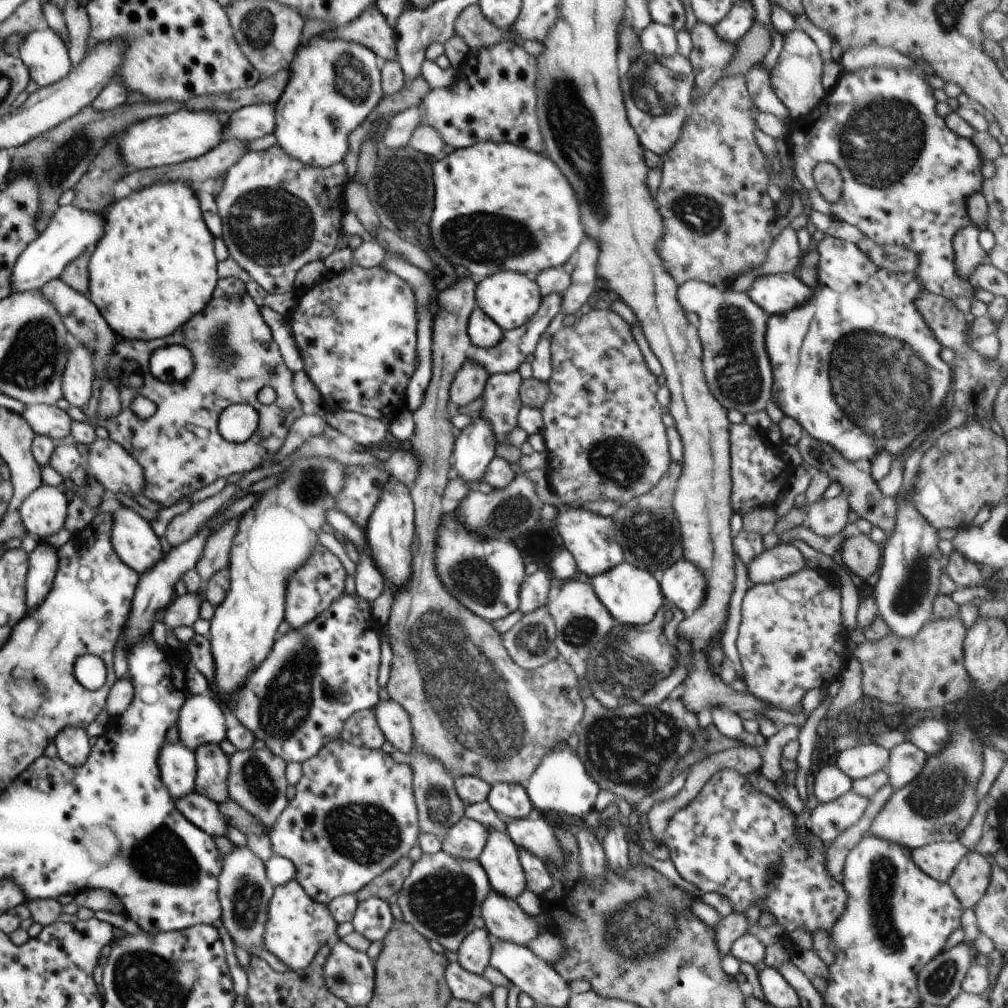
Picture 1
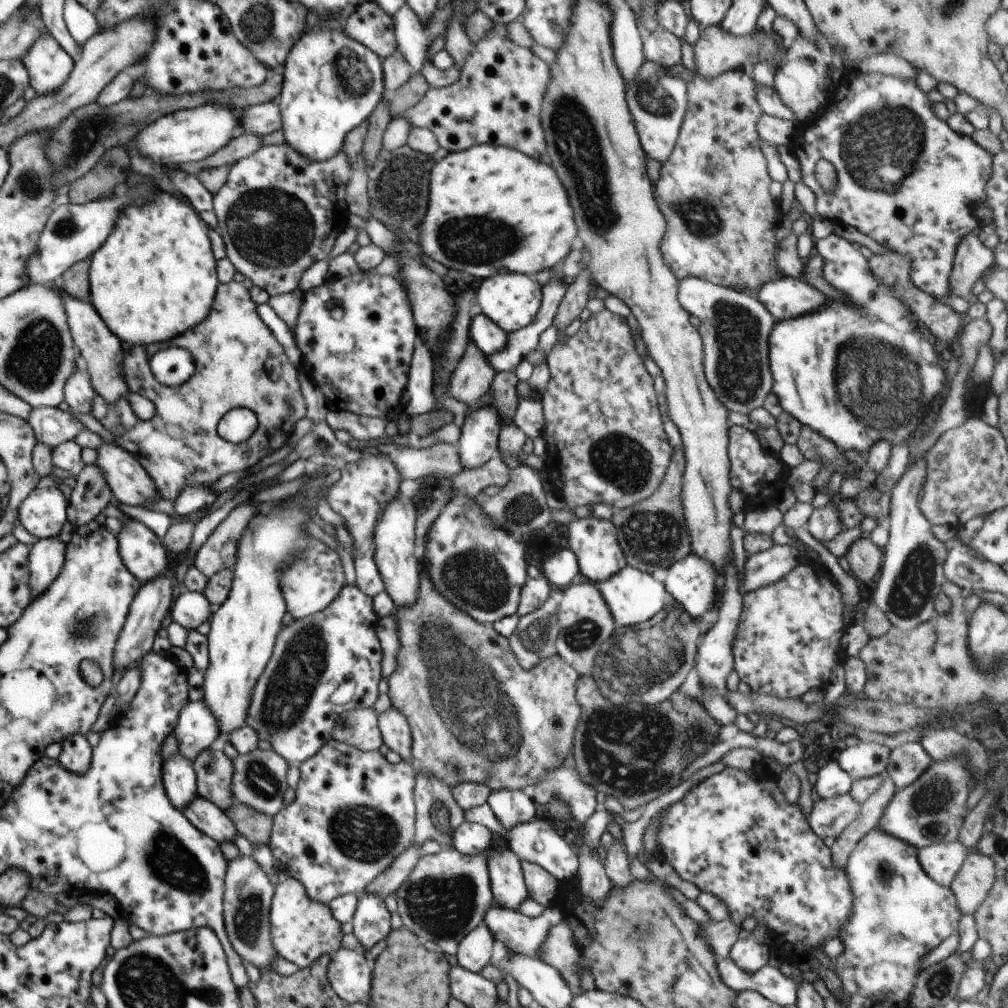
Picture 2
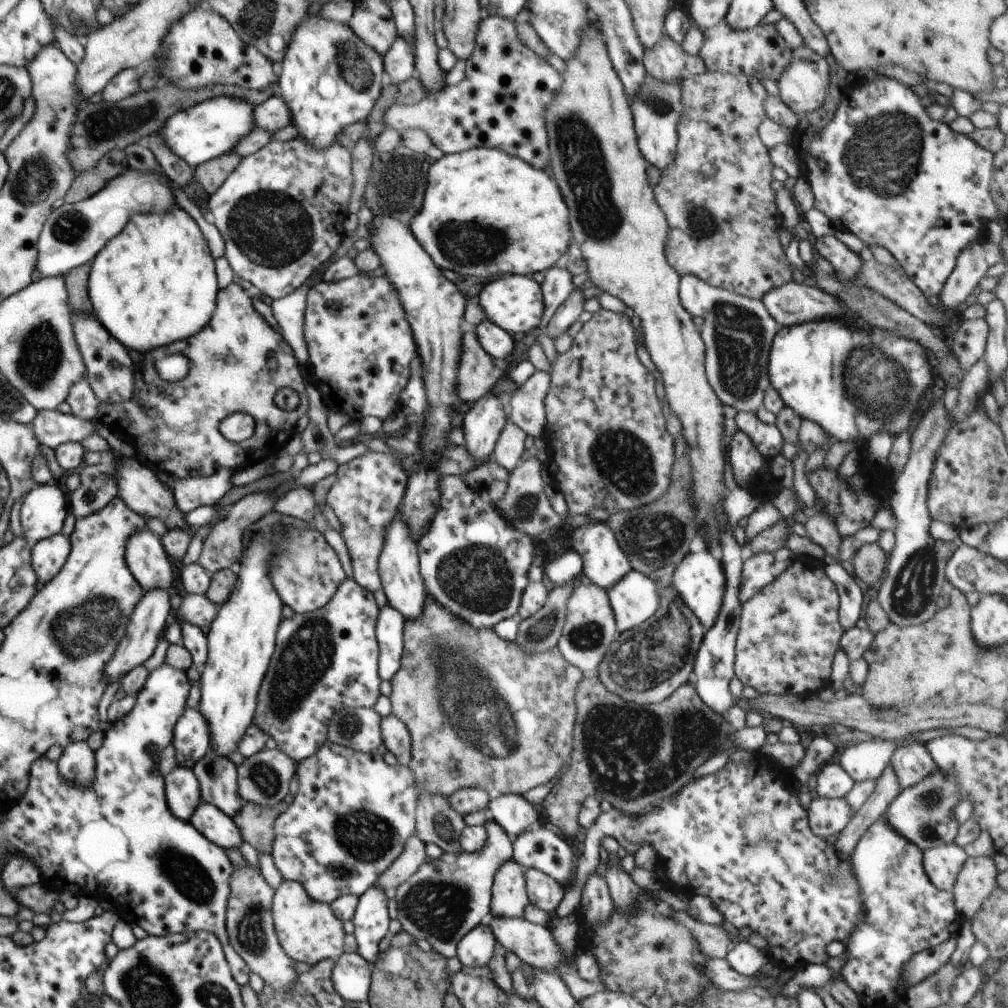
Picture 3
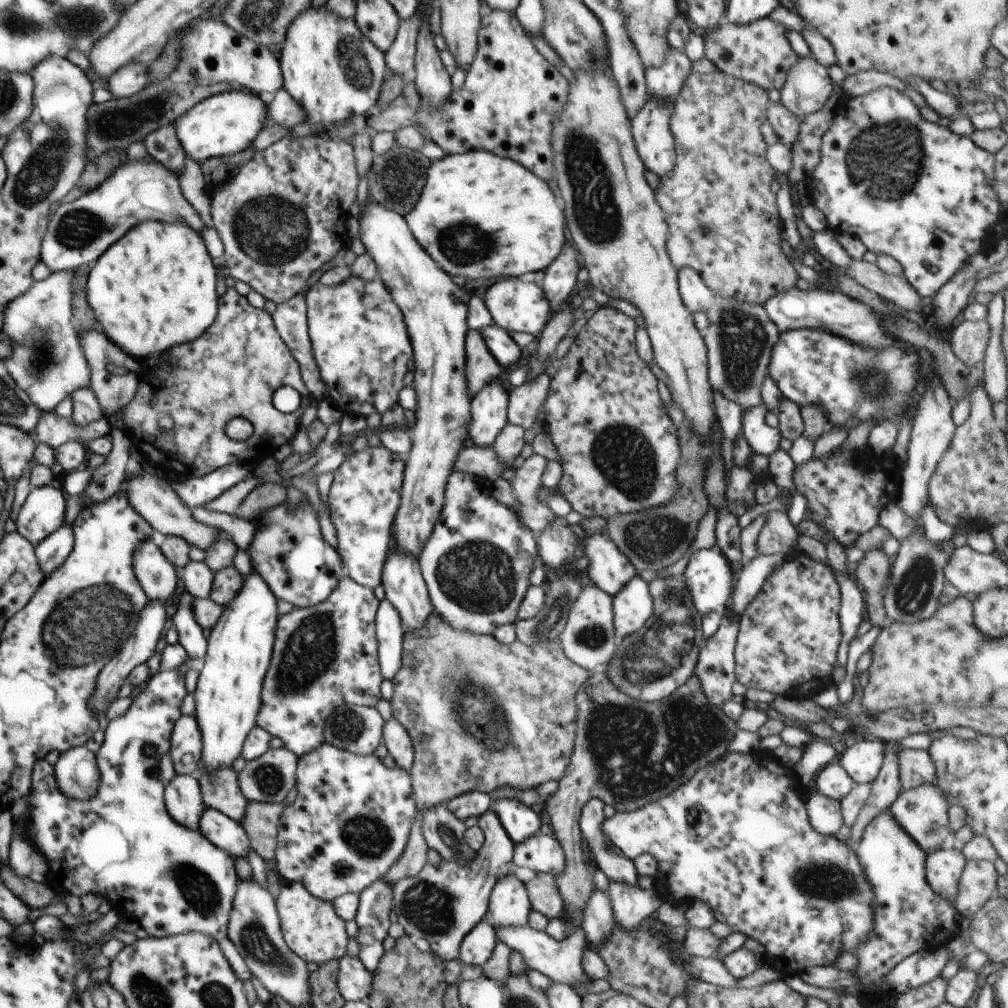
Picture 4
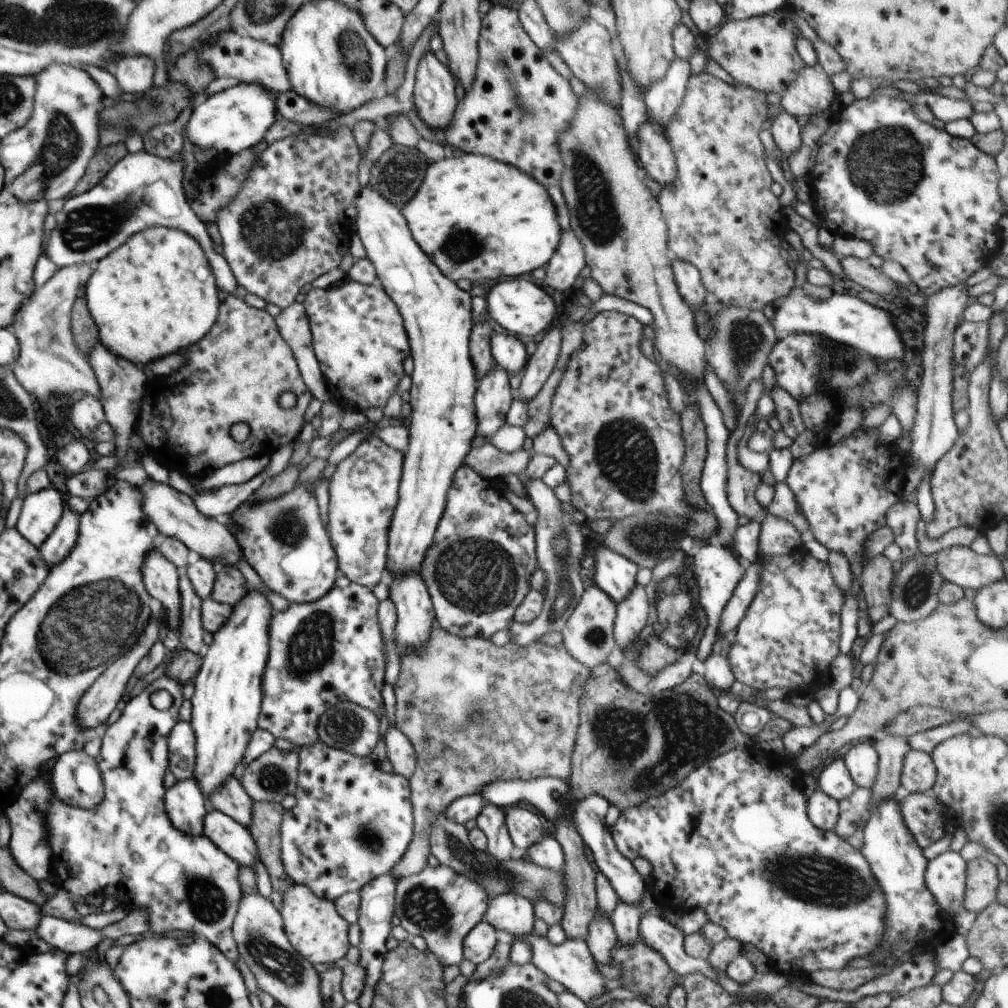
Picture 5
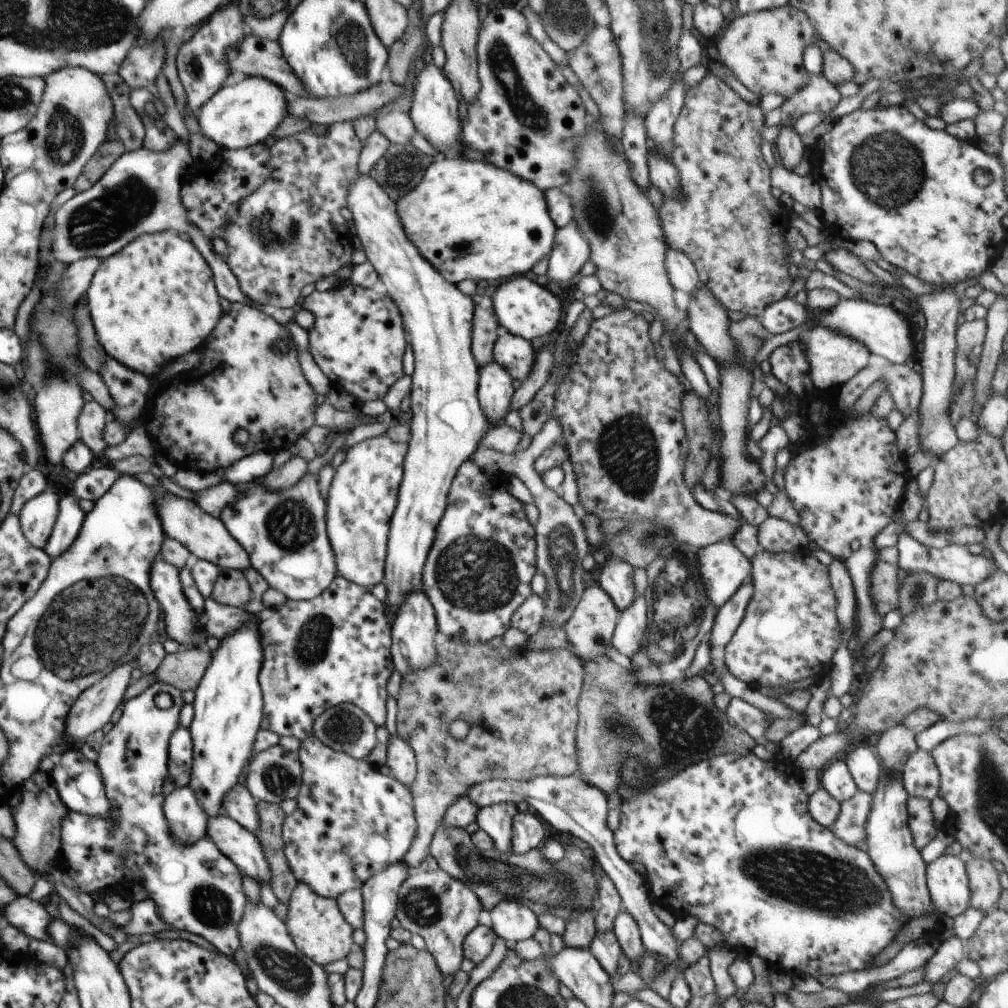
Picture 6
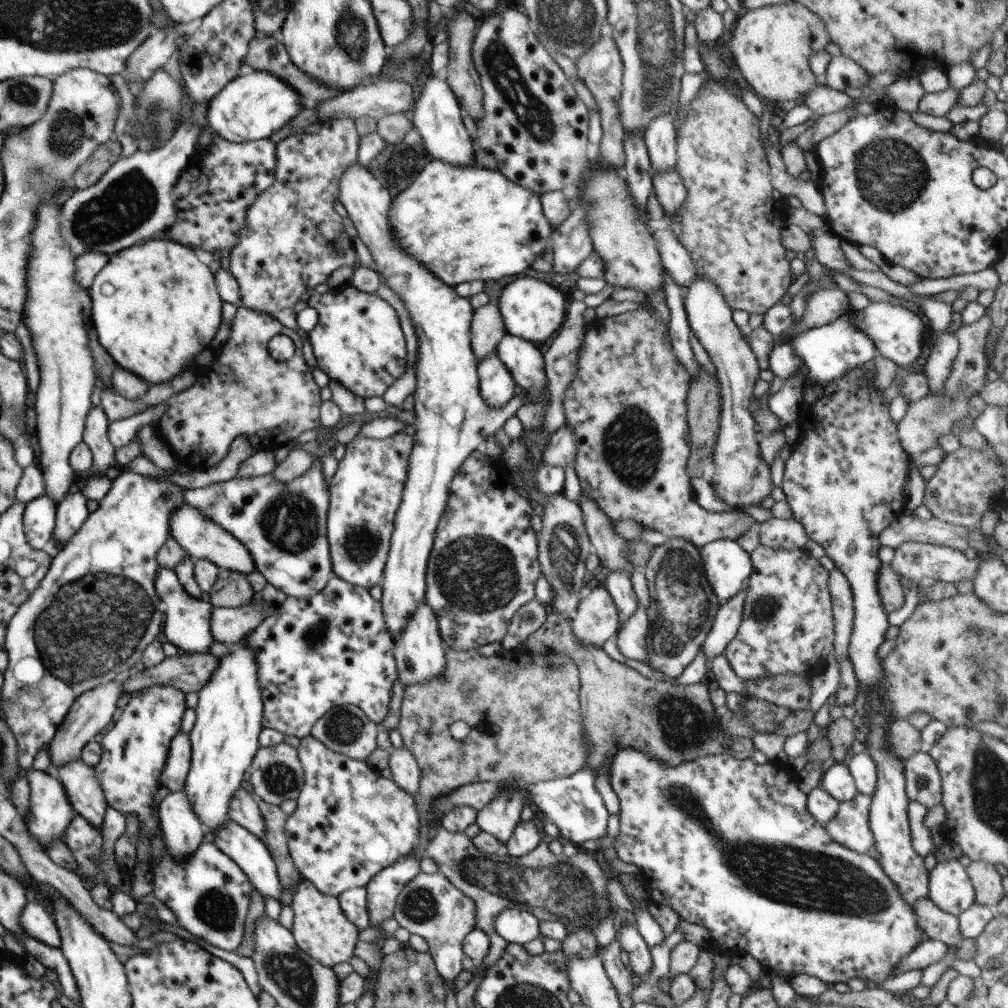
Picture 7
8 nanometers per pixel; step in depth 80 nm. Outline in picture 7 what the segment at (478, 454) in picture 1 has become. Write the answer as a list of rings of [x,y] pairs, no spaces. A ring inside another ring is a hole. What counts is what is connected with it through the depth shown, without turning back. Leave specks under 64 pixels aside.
[[[496,351],[478,360],[477,373],[479,392],[495,409],[502,408],[519,391],[511,371],[504,366]]]

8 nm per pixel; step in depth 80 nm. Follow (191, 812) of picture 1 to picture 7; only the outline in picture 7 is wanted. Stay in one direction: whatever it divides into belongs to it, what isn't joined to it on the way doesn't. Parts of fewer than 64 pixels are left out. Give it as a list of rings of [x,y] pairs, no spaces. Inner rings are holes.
[[[228,820],[211,837],[213,843],[225,854],[228,855],[246,873],[253,887],[265,899],[275,898],[280,902],[283,896],[283,886],[280,882],[277,866],[274,857],[270,854],[268,847],[262,839],[254,836],[249,830],[240,826],[237,822]]]

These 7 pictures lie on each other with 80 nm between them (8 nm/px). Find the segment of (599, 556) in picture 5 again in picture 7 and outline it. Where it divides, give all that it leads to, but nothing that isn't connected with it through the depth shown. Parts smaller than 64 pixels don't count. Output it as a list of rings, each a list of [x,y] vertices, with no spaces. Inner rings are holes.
[[[612,571],[603,584],[615,602],[619,614],[619,622],[623,627],[639,606],[636,593],[632,589],[630,575]]]

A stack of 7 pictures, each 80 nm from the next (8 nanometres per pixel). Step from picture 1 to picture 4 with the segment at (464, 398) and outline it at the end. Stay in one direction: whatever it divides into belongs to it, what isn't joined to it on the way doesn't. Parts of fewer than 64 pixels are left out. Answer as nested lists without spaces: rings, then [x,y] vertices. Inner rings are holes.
[[[468,329],[466,334],[466,384],[473,399],[484,386],[505,374],[505,369],[486,348],[480,329]]]

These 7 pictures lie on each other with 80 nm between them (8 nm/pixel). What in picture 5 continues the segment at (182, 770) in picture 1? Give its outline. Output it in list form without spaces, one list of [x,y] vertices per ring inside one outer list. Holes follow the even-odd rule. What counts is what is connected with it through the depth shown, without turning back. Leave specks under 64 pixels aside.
[[[194,778],[176,781],[165,792],[164,802],[169,822],[174,828],[184,835],[203,834],[203,822],[209,805]]]

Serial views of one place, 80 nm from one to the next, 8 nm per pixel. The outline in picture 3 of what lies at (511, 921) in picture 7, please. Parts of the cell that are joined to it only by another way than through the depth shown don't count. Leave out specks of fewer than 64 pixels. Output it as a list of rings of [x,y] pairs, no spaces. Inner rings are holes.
[[[510,858],[494,876],[491,891],[491,915],[523,918],[530,900],[520,864]]]

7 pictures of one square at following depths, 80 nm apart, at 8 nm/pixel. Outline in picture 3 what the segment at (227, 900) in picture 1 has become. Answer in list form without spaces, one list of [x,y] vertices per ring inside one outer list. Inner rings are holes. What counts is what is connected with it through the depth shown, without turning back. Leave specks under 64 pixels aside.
[[[250,866],[236,868],[230,878],[230,896],[225,911],[225,929],[232,948],[246,962],[251,972],[262,978],[265,984],[274,990],[288,992],[296,978],[296,962],[284,954],[274,930],[272,904],[275,891],[268,886],[258,868]]]

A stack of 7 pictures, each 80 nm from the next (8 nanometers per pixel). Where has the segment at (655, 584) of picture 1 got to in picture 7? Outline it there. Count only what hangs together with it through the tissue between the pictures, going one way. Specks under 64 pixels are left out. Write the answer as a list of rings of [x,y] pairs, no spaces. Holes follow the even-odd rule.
[[[639,604],[636,612],[627,620],[625,625],[620,626],[617,632],[616,642],[620,652],[626,656],[626,658],[632,658],[638,660],[638,662],[645,662],[648,660],[648,635],[655,630],[655,626],[648,621],[646,615],[646,609]]]

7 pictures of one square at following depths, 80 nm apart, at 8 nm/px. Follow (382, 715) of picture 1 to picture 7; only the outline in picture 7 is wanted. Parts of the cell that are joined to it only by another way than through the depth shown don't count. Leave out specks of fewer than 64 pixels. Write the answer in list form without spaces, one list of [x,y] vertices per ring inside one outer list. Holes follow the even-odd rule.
[[[406,748],[391,749],[389,768],[392,771],[393,781],[402,790],[411,794],[417,803],[419,801],[421,768],[418,766],[414,755]]]

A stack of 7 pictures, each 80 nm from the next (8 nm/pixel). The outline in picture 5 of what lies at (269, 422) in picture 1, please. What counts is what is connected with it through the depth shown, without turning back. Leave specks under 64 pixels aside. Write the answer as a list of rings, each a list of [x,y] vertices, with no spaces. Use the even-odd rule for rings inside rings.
[[[228,295],[219,306],[217,321],[210,332],[196,346],[180,352],[188,356],[188,366],[176,372],[176,382],[172,376],[166,384],[148,383],[136,431],[146,442],[148,453],[165,469],[173,469],[187,479],[194,477],[202,481],[216,469],[233,462],[261,454],[271,455],[281,446],[292,444],[307,428],[304,412],[313,396],[300,374],[292,349],[277,328],[275,318],[267,310],[249,306],[244,300]],[[286,391],[296,395],[297,401],[292,408],[280,406],[280,395]],[[166,418],[173,420],[175,426],[172,430],[162,427],[162,420]],[[236,423],[249,426],[250,436],[244,442],[239,443],[232,438],[231,426]]]

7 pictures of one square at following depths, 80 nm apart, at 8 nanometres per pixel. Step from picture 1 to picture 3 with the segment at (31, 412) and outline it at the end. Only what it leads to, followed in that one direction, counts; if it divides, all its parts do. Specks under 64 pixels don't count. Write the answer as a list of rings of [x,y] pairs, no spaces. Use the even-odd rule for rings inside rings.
[[[40,410],[30,428],[41,446],[55,450],[60,444],[71,441],[80,443],[86,436],[96,433],[94,423],[58,410]]]

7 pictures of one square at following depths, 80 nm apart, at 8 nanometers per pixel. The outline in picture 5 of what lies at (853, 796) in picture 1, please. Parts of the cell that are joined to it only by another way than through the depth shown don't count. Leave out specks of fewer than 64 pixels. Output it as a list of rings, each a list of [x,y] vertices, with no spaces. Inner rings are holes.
[[[816,789],[807,797],[807,813],[814,826],[832,831],[839,819],[839,801]]]

